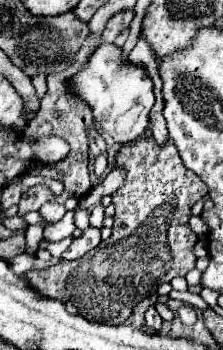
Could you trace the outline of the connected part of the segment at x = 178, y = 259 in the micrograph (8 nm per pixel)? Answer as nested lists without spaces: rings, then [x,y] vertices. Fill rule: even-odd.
[[[143,136],[137,142],[121,144],[113,166],[123,168],[127,172],[127,178],[123,186],[111,194],[111,202],[115,204],[115,222],[109,242],[101,242],[93,252],[85,254],[81,260],[61,260],[53,268],[29,270],[25,274],[25,278],[39,294],[47,298],[57,298],[61,302],[73,302],[79,308],[81,316],[103,324],[123,324],[143,298],[157,292],[159,284],[171,282],[175,276],[185,276],[191,268],[195,268],[193,260],[197,258],[193,256],[193,246],[197,242],[197,236],[189,228],[189,216],[191,206],[203,196],[207,196],[207,186],[201,182],[199,176],[195,176],[183,166],[173,140],[167,140],[161,146],[153,138]]]

